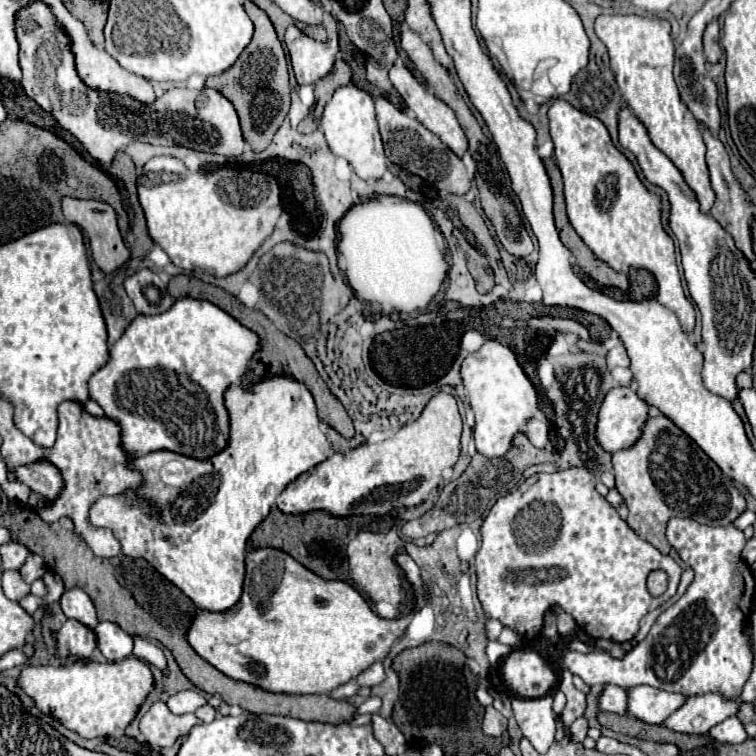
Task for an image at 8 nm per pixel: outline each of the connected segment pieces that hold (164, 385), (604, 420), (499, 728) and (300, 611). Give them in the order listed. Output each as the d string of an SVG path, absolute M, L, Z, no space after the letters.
M189 297L177 299L169 311L161 315L139 315L127 327L111 347L109 363L89 379L89 395L101 405L109 419L119 423L123 449L127 449L133 459L151 451L173 451L205 461L227 447L231 427L223 397L229 387L241 385L253 355L259 351L259 337L217 305Z
M615 387L603 399L597 421L597 441L609 451L621 451L635 445L649 417L649 403L633 387Z
M489 705L483 719L483 733L489 737L499 737L505 729L507 729L507 717L503 717L493 705Z
M265 547L247 555L243 597L237 607L225 613L199 611L189 629L189 643L205 661L237 681L245 681L273 693L331 693L333 689L355 679L359 673L363 673L363 669L383 661L393 643L405 635L413 615L415 613L399 619L383 619L349 583L325 581L291 555Z

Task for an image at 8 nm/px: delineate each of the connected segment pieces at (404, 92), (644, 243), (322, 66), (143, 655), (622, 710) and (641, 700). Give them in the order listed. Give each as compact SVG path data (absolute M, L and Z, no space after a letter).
M403 63L393 65L393 69L389 71L389 77L391 77L391 83L393 83L393 87L397 89L397 93L399 93L399 95L403 97L403 101L407 103L407 107L415 113L415 117L417 117L431 133L435 133L455 155L463 157L463 153L467 151L469 145L467 145L467 137L463 139L463 129L459 127L455 113L453 113L441 99L437 99L435 95L429 95L429 93L425 91L425 87L411 75L411 71L409 71Z
M557 99L549 109L549 127L565 181L567 215L577 235L611 269L639 267L653 273L659 285L657 301L677 315L685 333L691 333L695 311L681 287L673 239L661 223L661 197L647 191L633 163L613 147L609 131L599 119L575 109L565 99Z
M289 27L285 33L285 45L289 49L291 65L299 85L313 85L325 77L333 69L333 61L339 51L337 31L333 31L325 43L319 43L297 27Z
M135 637L135 649L133 649L133 655L139 657L139 659L143 659L143 661L149 663L149 665L155 665L155 667L161 669L161 671L165 671L165 667L167 667L167 661L165 661L163 651L161 651L157 645L153 645L153 643L145 641L145 639Z
M607 685L599 699L599 707L601 707L601 711L627 715L627 689L623 689L619 685Z
M649 685L629 689L629 715L645 723L663 723L683 701L689 697L683 693L667 693Z

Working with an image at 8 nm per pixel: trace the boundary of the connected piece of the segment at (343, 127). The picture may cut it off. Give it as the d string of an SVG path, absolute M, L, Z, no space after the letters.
M353 83L339 87L335 91L333 99L327 103L317 130L324 135L333 155L349 161L349 165L355 169L355 173L361 179L365 179L365 181L381 179L383 173L387 171L387 163L385 163L387 157L383 151L377 119L375 119L375 107L373 107L373 99L367 91L357 89Z

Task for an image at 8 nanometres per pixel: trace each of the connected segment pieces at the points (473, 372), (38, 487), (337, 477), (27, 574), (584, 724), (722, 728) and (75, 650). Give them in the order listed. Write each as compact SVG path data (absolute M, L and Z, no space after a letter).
M485 341L485 345L469 355L461 365L461 377L465 383L465 393L469 399L469 405L475 413L475 445L477 451L485 457L503 457L511 449L513 437L523 431L525 423L533 419L539 409L539 399L533 383L523 373L521 365L517 363L515 353L501 345L499 341Z
M31 463L31 465L17 467L15 479L25 483L31 491L45 495L51 501L59 497L63 489L63 477L59 469L55 469L53 465L45 465L45 463Z
M437 393L427 407L423 409L421 417L415 423L409 423L401 427L393 437L385 439L383 443L365 443L353 451L347 453L335 453L331 459L325 463L319 463L311 471L299 475L293 483L285 487L285 491L277 497L277 507L279 511L287 515L301 515L301 513L311 513L311 511L327 511L335 519L343 517L355 517L355 515L369 515L373 523L383 523L385 515L393 509L409 509L425 503L431 495L433 489L439 487L443 479L443 469L453 467L459 459L459 449L461 449L461 415L455 403L453 395L447 393Z
M29 555L29 559L25 561L25 565L21 567L21 577L23 577L23 581L25 583L33 583L35 579L41 579L43 575L45 575L45 561L43 561L43 557L39 557L39 555Z
M579 717L573 725L571 725L571 735L575 741L583 741L587 737L589 731L589 721L585 717Z
M729 717L725 721L721 721L719 725L711 727L709 735L721 743L729 743L729 745L737 745L743 743L747 739L747 731L743 727L743 723L739 721L739 717Z
M67 619L55 639L61 655L75 655L81 659L89 659L97 647L95 633L77 619Z

